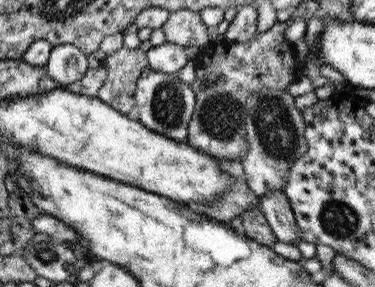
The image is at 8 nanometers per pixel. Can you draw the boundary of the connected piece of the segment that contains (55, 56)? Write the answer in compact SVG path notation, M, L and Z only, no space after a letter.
M74 45L52 46L44 71L46 75L62 85L79 81L88 71L87 56Z

